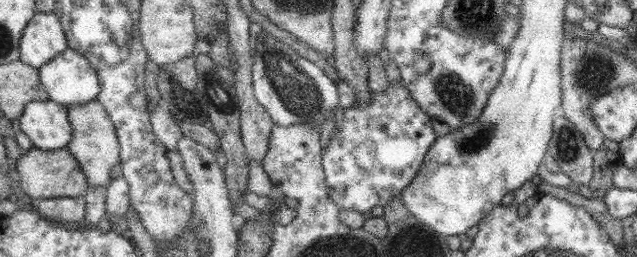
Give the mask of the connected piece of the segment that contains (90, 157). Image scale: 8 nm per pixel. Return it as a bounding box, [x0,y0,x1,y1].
[67,100,123,189]

